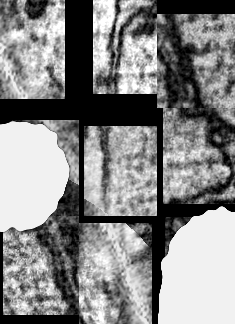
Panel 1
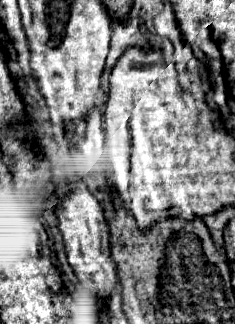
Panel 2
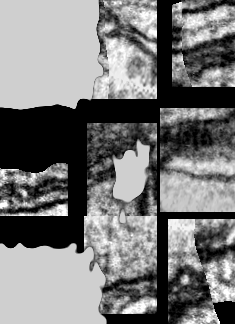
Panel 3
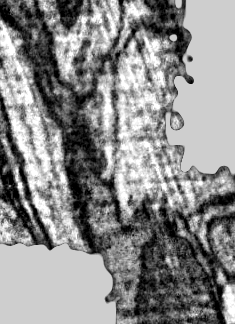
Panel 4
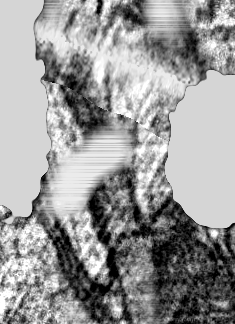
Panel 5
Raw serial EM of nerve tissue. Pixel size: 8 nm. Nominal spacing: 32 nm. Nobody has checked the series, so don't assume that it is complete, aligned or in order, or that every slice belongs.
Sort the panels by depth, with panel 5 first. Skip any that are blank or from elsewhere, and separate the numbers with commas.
5, 4, 3, 2, 1

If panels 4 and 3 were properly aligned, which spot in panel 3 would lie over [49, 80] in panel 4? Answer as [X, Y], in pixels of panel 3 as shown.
[209, 60]

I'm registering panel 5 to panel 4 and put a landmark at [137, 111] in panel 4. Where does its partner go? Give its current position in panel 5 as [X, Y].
[131, 107]

